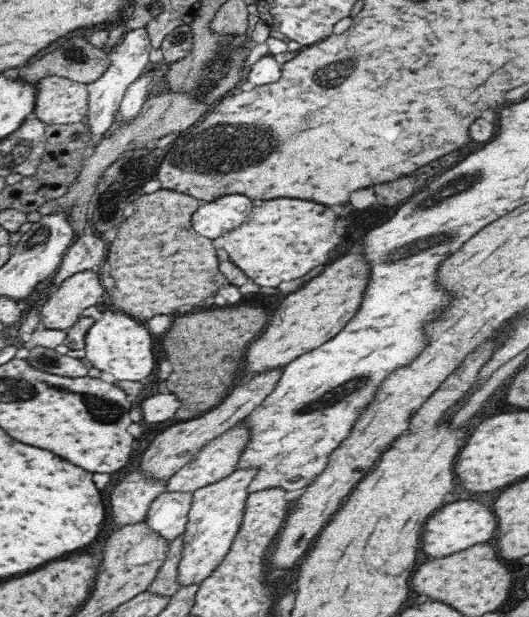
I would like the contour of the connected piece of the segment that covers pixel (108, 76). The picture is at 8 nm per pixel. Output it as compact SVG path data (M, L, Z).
M146 25L131 29L123 34L120 43L109 52L110 65L101 75L99 80L88 84L88 110L86 117L89 120L89 150L97 146L98 142L115 126L118 118L120 102L125 96L129 85L135 82L145 71L148 70L149 56L151 52L151 39L149 38Z

